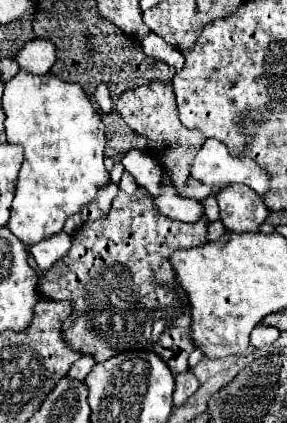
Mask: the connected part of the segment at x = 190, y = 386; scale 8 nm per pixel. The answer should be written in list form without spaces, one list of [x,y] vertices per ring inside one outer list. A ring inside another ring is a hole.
[[[192,369],[178,373],[176,375],[176,391],[174,391],[174,407],[184,403],[184,399],[188,399],[198,387],[200,387],[200,381],[196,379]]]

